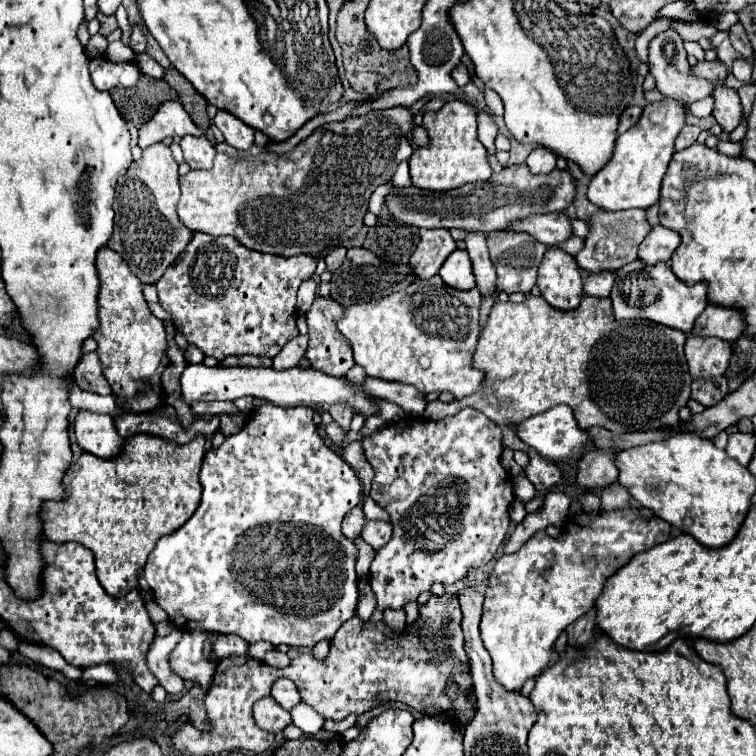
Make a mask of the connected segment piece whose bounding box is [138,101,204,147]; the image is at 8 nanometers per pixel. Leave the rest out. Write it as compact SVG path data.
M166 101L158 107L156 115L140 127L138 145L148 147L160 143L166 137L184 137L184 135L204 135L200 127L194 125L190 115L184 111L180 101Z

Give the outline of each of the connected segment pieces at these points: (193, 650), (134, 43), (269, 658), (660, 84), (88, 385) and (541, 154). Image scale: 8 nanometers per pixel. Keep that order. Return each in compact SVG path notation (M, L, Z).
M186 631L182 641L170 653L172 671L184 681L198 681L204 689L212 683L212 675L216 665L202 655L202 647L206 641L206 633L202 631Z
M134 27L132 29L132 37L130 37L130 47L136 51L136 53L142 53L146 49L146 39L140 31L140 27Z
M270 651L266 657L264 657L264 663L266 665L272 665L272 667L286 667L288 663L290 663L290 659L288 659L288 655L286 653L282 653L282 651Z
M662 31L658 33L650 45L648 45L648 65L650 65L650 75L656 79L656 89L664 95L664 97L672 97L672 99L680 99L684 101L686 105L698 101L698 99L704 99L712 93L714 87L722 85L722 83L710 83L710 81L704 81L704 79L696 79L696 77L690 77L688 75L688 59L686 59L686 51L684 51L684 45L680 41L680 35L678 33L670 33L670 31Z
M94 351L80 357L80 361L74 369L74 375L76 375L76 379L80 379L80 387L84 387L86 391L96 391L100 395L112 393L106 377L102 375L102 367L100 367L98 355Z
M536 147L528 155L526 165L530 167L532 173L548 173L548 171L552 171L556 167L556 155L546 147Z

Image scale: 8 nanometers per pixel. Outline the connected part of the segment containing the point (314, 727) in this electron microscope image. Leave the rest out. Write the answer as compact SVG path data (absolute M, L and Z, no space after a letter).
M298 703L298 705L290 711L290 715L292 715L292 723L294 723L302 733L306 733L306 735L314 735L314 733L318 733L318 731L322 729L324 719L320 719L318 713L316 713L314 709L310 709L306 703Z

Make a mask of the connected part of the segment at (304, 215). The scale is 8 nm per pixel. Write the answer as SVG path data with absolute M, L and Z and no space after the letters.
M408 107L374 109L366 115L324 123L284 155L260 153L256 157L230 157L228 153L216 153L210 171L188 171L180 177L182 197L176 207L178 217L190 231L234 235L254 251L282 257L298 253L320 255L324 249L336 247L358 233L374 189L380 183L390 183L398 163L412 155L406 133L410 133L414 125L414 113Z

